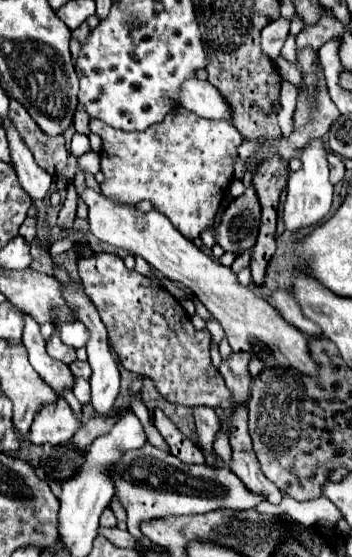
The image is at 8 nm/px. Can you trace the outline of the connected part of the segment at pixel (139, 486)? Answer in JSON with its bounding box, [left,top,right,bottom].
[116,444,260,538]

